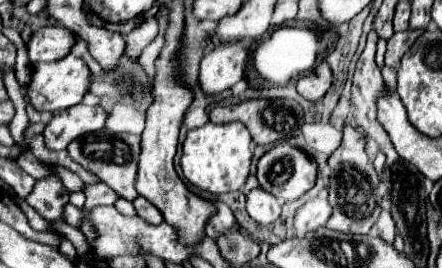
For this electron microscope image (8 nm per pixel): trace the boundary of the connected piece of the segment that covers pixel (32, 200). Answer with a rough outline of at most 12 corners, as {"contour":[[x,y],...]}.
{"contour":[[58,177],[38,179],[26,203],[46,221],[62,219],[68,189]]}

